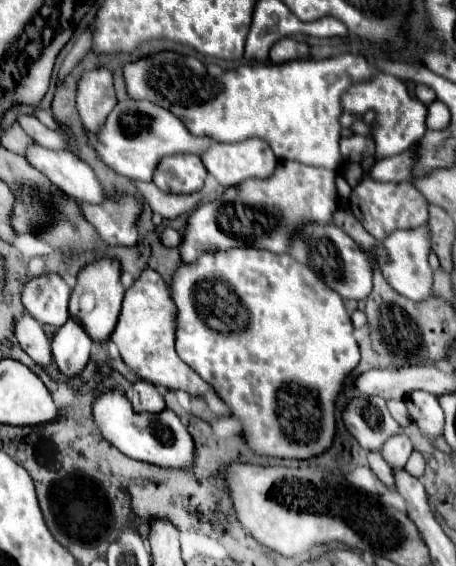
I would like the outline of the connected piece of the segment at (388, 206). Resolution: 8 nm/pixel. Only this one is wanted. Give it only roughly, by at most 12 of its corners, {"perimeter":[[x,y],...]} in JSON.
{"perimeter":[[365,178],[351,194],[377,240],[427,222],[427,200],[411,182]]}

